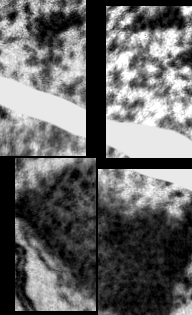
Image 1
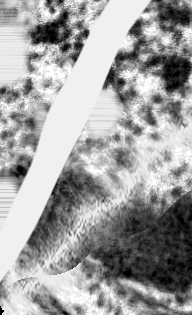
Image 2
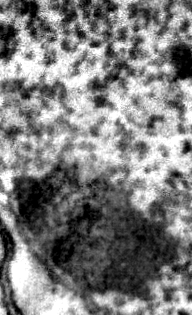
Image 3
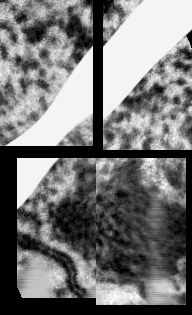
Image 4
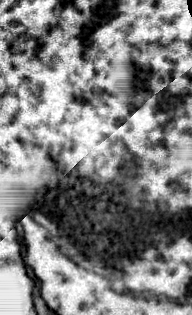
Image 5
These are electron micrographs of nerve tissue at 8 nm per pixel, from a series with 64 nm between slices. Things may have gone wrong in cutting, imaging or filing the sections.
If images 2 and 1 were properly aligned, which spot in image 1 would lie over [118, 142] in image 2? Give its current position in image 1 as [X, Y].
[128, 107]

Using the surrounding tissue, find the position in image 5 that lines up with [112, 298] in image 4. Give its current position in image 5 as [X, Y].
[80, 286]

